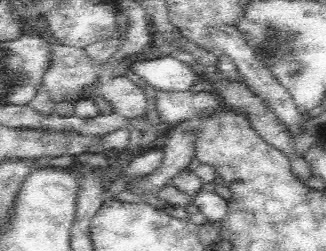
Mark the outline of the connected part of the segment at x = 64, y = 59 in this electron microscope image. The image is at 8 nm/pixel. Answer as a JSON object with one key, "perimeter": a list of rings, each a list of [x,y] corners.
{"perimeter":[[[56,41],[52,45],[52,51],[54,51],[52,63],[42,83],[46,95],[54,103],[80,101],[84,87],[98,81],[98,75],[102,73],[108,61],[98,63],[86,55],[86,49],[68,47]]]}

